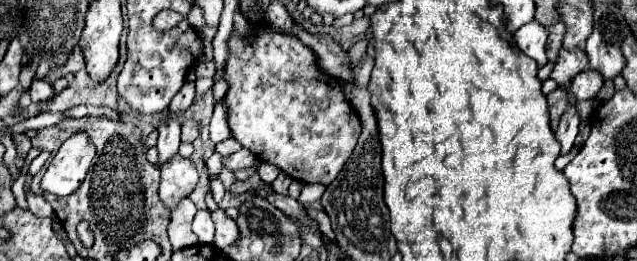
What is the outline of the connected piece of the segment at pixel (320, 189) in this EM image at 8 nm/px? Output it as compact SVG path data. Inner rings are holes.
M304 184L298 201L307 206L309 203L319 200L325 190L326 186L322 184Z

